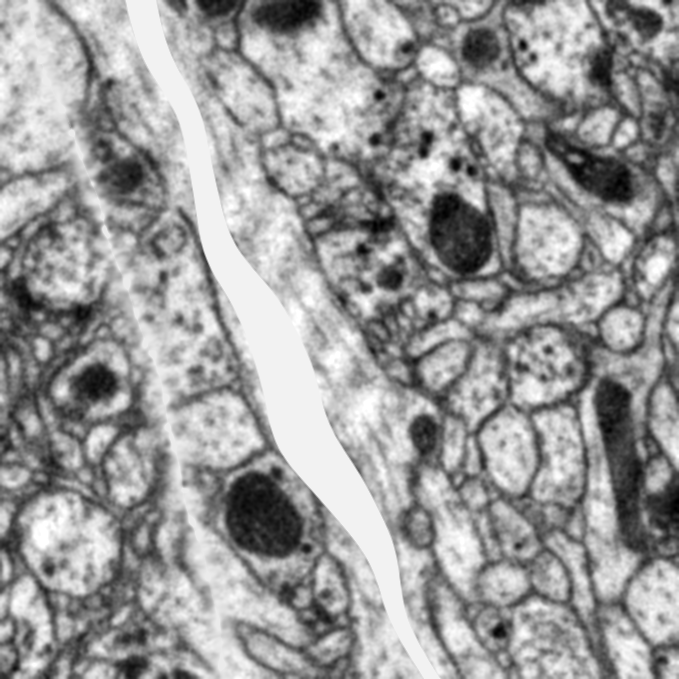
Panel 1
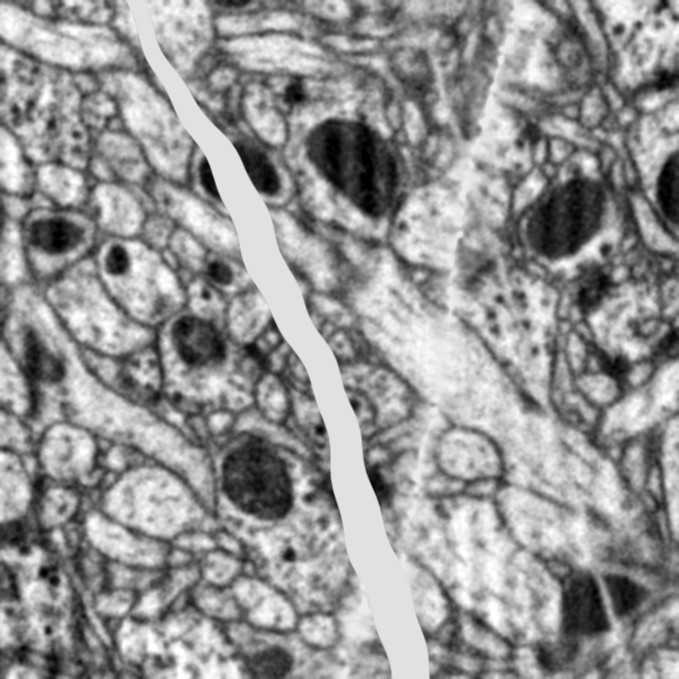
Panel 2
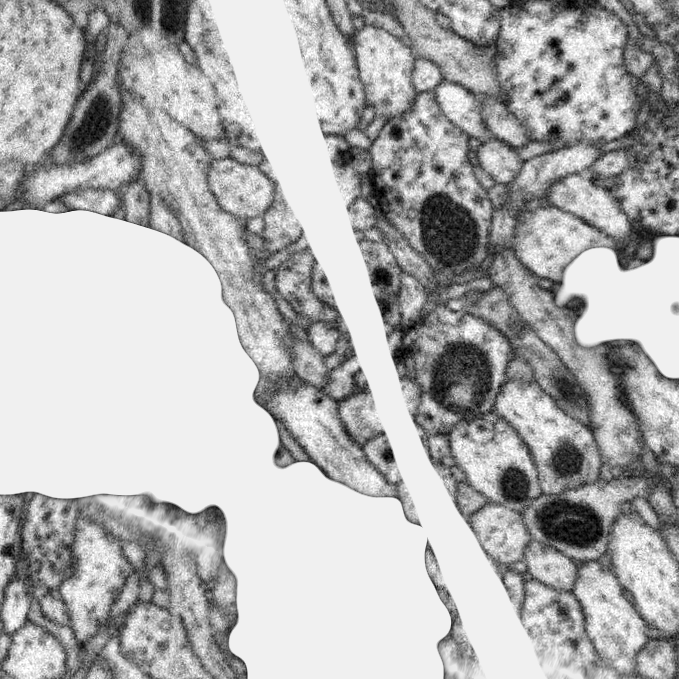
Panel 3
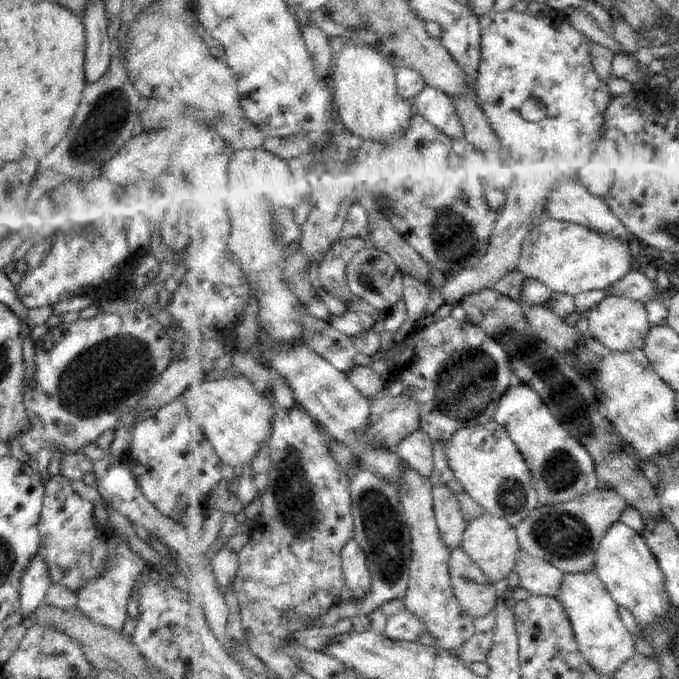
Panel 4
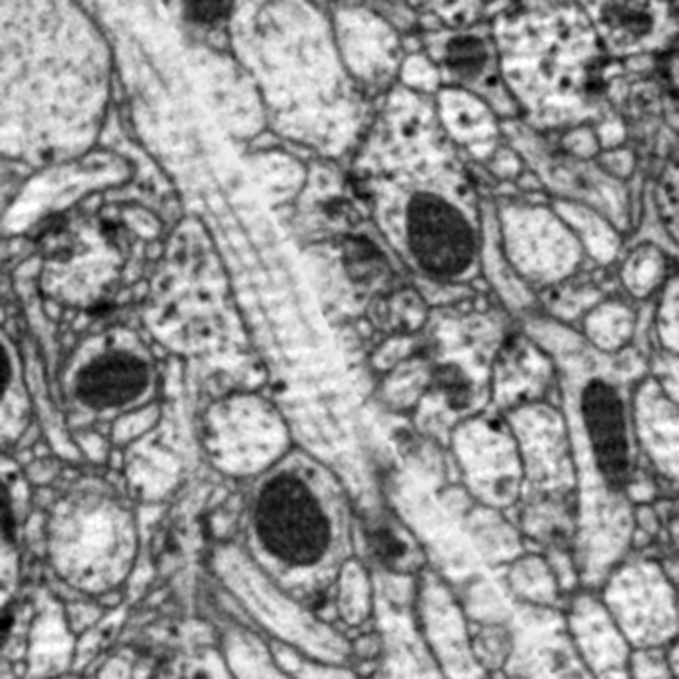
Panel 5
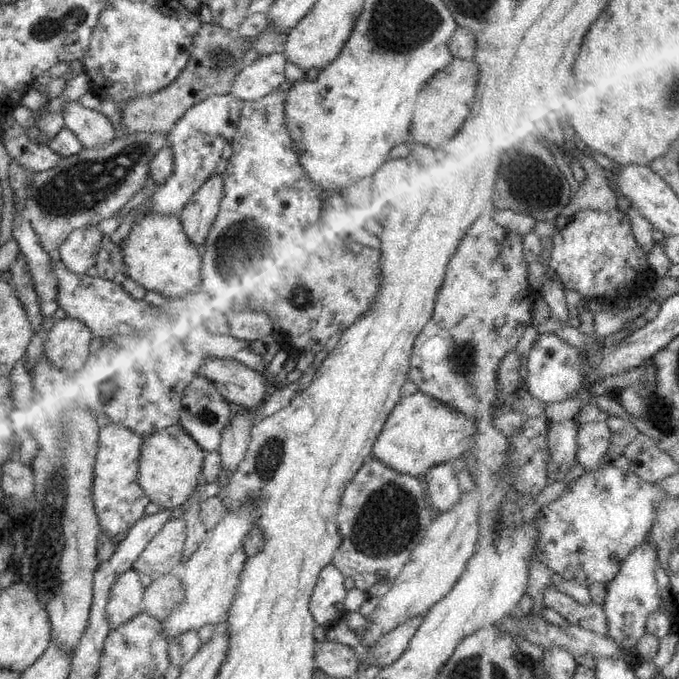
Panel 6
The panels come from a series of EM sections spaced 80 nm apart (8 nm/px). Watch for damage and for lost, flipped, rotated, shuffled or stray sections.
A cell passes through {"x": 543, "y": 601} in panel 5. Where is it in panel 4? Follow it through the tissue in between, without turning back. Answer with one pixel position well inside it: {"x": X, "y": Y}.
{"x": 538, "y": 578}

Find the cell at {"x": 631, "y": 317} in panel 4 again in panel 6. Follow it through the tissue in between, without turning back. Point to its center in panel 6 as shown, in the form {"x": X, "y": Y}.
{"x": 70, "y": 341}

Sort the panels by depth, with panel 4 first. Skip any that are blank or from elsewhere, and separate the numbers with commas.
4, 3, 2, 5, 1, 6

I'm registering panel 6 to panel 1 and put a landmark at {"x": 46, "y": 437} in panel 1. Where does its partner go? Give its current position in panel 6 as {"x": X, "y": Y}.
{"x": 611, "y": 427}

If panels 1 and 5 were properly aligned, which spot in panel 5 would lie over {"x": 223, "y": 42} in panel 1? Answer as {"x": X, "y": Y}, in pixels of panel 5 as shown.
{"x": 214, "y": 45}

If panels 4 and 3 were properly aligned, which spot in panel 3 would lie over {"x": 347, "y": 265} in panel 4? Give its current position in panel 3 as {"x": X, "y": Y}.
{"x": 309, "y": 271}

